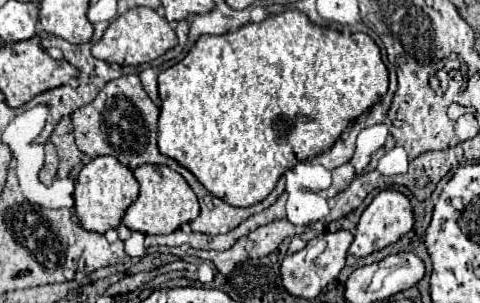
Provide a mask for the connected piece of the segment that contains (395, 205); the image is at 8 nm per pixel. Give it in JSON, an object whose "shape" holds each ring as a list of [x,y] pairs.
{"shape":[[[385,189],[377,193],[373,201],[367,205],[367,209],[361,213],[359,223],[357,223],[357,233],[349,247],[349,253],[355,257],[367,257],[373,251],[379,251],[387,245],[397,243],[411,227],[413,227],[413,211],[411,211],[409,199],[395,189]]]}

